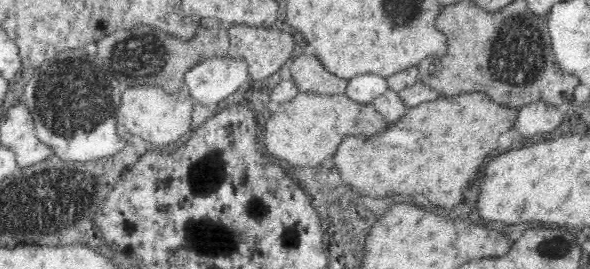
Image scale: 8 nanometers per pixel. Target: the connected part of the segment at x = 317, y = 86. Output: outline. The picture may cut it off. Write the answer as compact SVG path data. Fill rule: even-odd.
M301 53L291 64L292 77L302 90L320 93L345 92L350 79L341 78L324 66L320 57L313 54Z

